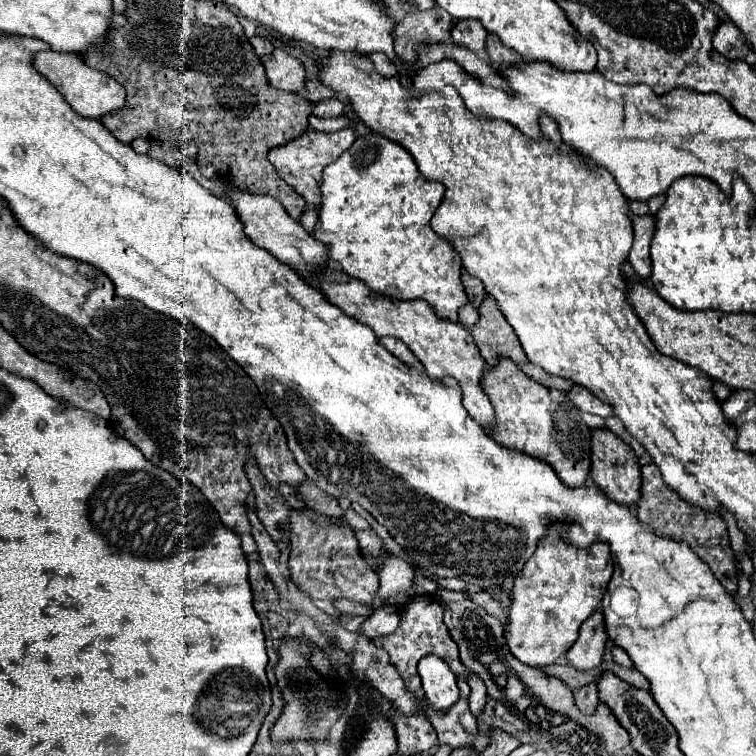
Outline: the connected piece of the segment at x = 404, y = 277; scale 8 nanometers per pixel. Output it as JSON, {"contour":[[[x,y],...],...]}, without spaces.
{"contour":[[[367,134],[357,138],[343,156],[323,170],[319,222],[311,234],[319,242],[327,242],[331,260],[341,264],[349,276],[363,280],[373,292],[389,294],[401,300],[421,298],[429,302],[441,320],[457,322],[459,308],[467,304],[467,294],[463,292],[463,284],[459,280],[461,259],[452,245],[445,238],[433,234],[429,226],[443,192],[445,186],[441,186],[441,182],[431,182],[421,176],[413,156],[403,146],[379,134]]]}

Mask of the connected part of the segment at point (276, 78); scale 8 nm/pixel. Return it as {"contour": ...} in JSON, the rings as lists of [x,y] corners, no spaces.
{"contour":[[[275,48],[267,58],[261,58],[261,62],[273,88],[297,94],[305,92],[305,68],[299,60],[295,60],[281,48]]]}

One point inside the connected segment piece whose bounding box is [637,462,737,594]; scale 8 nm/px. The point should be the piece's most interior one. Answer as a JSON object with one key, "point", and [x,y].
{"point":[704,530]}

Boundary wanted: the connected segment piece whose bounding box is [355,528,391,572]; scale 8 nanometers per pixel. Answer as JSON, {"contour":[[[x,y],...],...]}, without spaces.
{"contour":[[[373,528],[369,530],[357,530],[355,532],[357,540],[359,540],[359,550],[361,550],[361,556],[365,558],[365,562],[377,572],[379,566],[381,566],[381,560],[391,556],[383,544],[383,540],[377,536],[377,532]]]}

